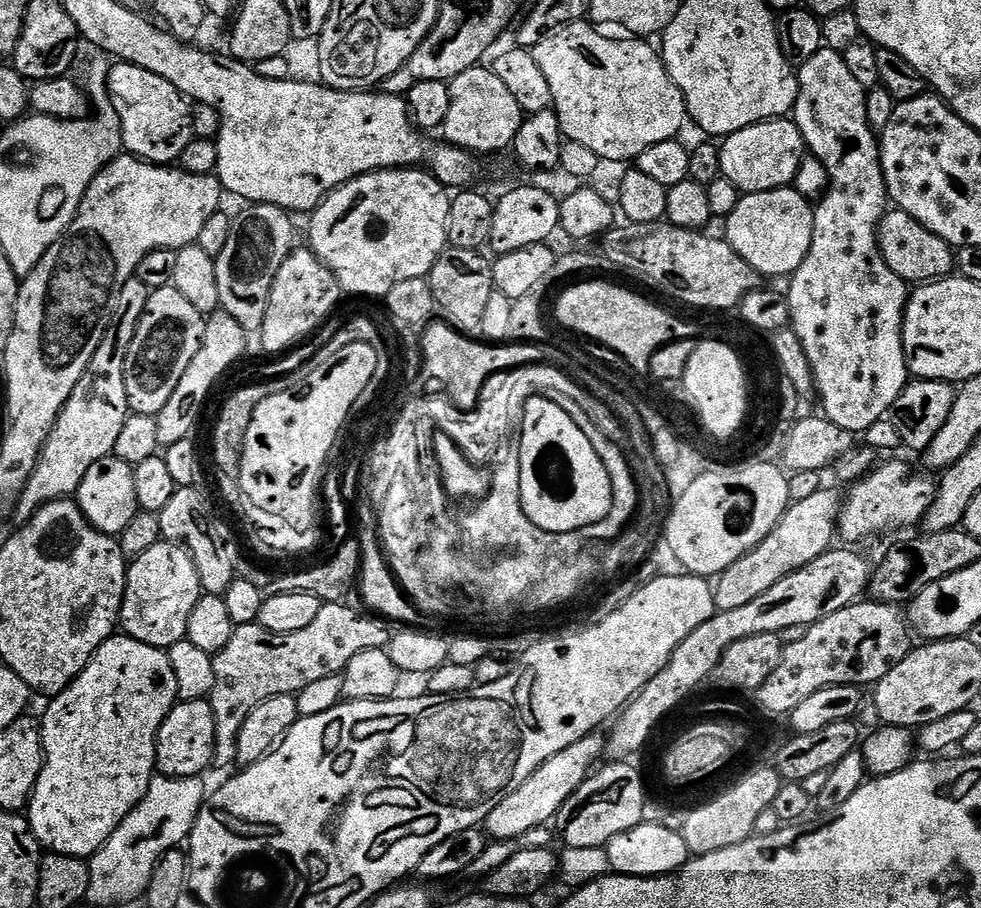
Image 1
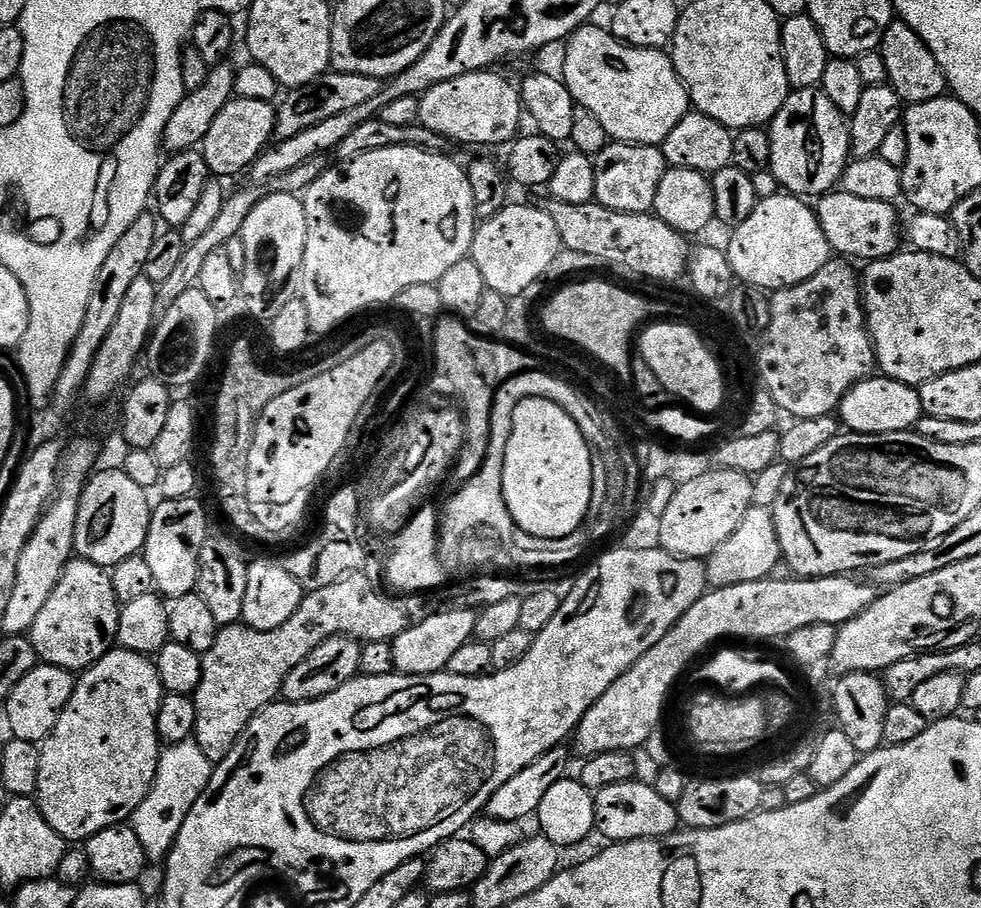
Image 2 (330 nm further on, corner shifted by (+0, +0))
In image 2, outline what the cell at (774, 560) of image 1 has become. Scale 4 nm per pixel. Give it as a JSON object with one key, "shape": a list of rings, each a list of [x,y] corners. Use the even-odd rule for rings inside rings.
{"shape":[[[766,508],[748,509],[738,522],[738,530],[718,546],[718,550],[706,557],[704,573],[708,575],[708,583],[712,588],[738,586],[742,582],[758,582],[769,579],[776,567],[781,567],[780,543],[777,540],[776,527],[772,522],[772,513]]]}

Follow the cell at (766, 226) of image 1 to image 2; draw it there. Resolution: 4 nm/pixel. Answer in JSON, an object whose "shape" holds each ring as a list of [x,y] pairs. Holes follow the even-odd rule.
{"shape":[[[791,194],[768,196],[759,201],[746,222],[735,225],[732,241],[726,244],[728,261],[737,281],[761,290],[792,288],[814,278],[833,255],[822,234],[815,211],[803,199]]]}

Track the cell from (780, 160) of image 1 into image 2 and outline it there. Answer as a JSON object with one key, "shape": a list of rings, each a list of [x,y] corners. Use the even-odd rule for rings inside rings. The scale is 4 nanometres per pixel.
{"shape":[[[819,87],[789,91],[767,134],[768,168],[785,193],[819,198],[839,185],[840,175],[850,159],[846,116]]]}

